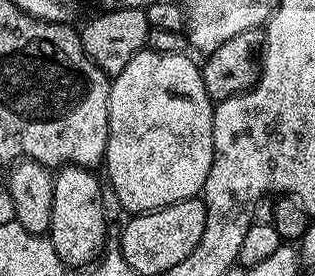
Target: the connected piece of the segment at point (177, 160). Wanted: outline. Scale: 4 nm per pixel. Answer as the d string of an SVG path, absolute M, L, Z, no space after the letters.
M144 48L129 63L125 63L125 71L114 74L111 82L111 94L109 95L109 143L107 144L107 155L105 158L105 170L107 169L106 180L109 182L109 189L115 192L119 205L128 209L128 214L151 213L155 209L164 209L178 201L188 201L190 197L199 197L203 191L203 184L209 175L209 167L213 167L213 115L215 105L211 96L205 91L203 82L203 70L198 64L190 61L187 53L158 53L149 48Z

